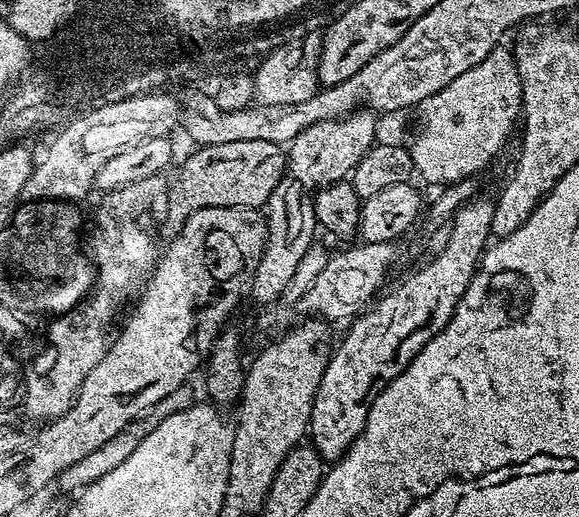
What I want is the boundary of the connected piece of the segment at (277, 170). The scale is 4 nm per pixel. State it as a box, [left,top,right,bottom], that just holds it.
[169,141,287,225]

